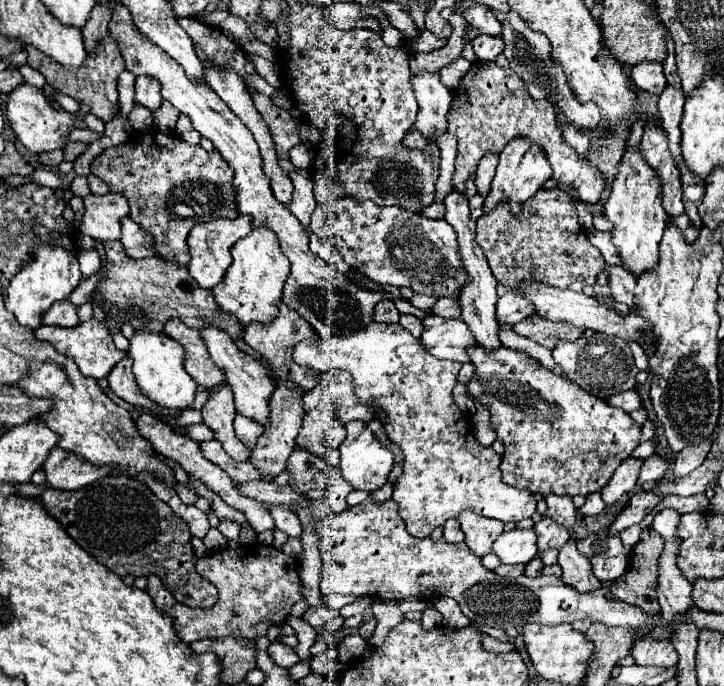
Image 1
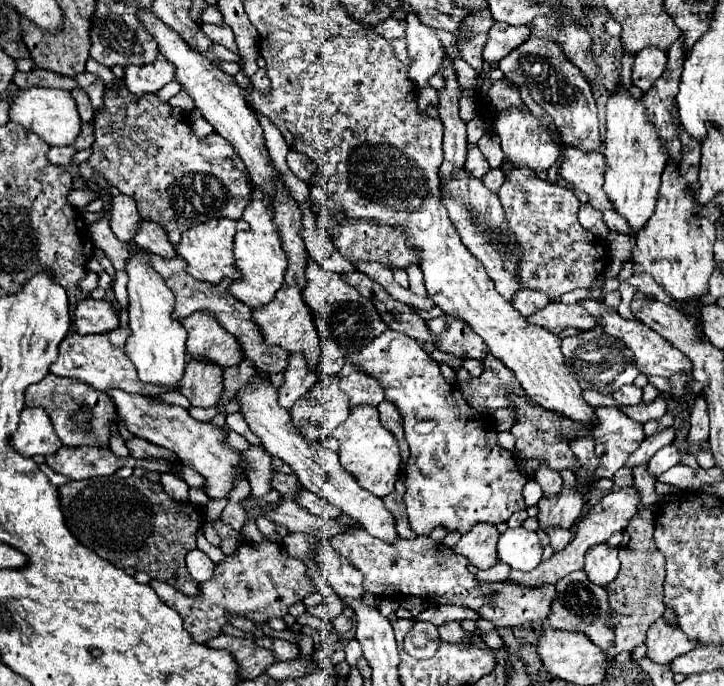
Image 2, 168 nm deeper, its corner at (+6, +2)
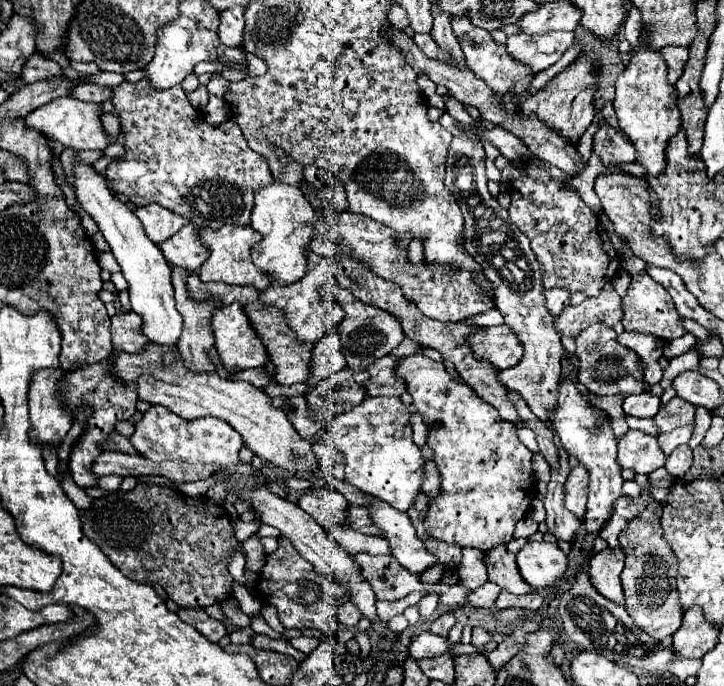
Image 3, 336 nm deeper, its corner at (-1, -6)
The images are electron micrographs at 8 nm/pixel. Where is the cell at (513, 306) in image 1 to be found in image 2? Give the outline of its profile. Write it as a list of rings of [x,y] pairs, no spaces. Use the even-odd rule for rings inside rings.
[[[519,290],[519,296],[515,296],[515,304],[513,308],[519,310],[523,316],[531,316],[535,312],[539,312],[541,308],[545,308],[549,304],[549,296],[545,292],[539,292],[539,290]]]

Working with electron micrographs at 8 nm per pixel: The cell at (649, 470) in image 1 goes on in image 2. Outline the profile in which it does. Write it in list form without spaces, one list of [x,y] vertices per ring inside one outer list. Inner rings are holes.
[[[669,444],[669,446],[663,446],[659,452],[655,452],[655,456],[649,460],[647,470],[649,470],[653,476],[659,476],[659,474],[663,474],[665,470],[673,468],[675,464],[679,464],[679,460],[681,460],[679,448],[677,448],[675,444]]]

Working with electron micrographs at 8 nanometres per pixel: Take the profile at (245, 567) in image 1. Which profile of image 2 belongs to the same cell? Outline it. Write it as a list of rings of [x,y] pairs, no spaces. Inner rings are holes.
[[[259,542],[241,544],[235,556],[217,564],[215,576],[209,582],[199,584],[197,596],[185,596],[165,582],[151,582],[157,596],[183,618],[185,630],[195,642],[207,642],[221,634],[227,622],[227,612],[241,614],[253,622],[267,622],[271,618],[283,618],[289,606],[303,602],[305,596],[315,592],[315,584],[307,574],[307,566],[299,558],[291,558],[281,544]]]

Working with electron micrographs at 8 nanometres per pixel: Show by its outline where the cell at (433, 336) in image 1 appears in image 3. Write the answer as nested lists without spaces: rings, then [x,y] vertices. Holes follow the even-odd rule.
[[[508,326],[478,328],[472,336],[466,336],[466,344],[474,356],[486,356],[496,370],[514,366],[522,358],[522,344]]]

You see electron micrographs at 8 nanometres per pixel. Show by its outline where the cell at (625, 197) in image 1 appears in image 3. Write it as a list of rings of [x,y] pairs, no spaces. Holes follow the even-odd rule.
[[[642,40],[638,50],[632,54],[626,70],[616,80],[614,110],[622,134],[636,148],[636,164],[646,168],[646,180],[656,178],[666,168],[666,144],[680,130],[680,112],[676,106],[676,90],[666,80],[666,64],[662,56],[648,50]]]

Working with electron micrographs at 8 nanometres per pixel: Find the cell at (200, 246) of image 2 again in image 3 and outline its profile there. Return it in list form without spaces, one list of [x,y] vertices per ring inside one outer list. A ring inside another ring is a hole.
[[[226,224],[218,230],[212,230],[212,228],[206,228],[202,234],[200,234],[200,242],[202,246],[208,248],[210,256],[206,258],[206,262],[202,264],[200,268],[200,278],[202,282],[226,282],[226,284],[238,284],[238,286],[244,286],[244,284],[250,284],[254,286],[256,290],[266,290],[270,286],[270,278],[266,274],[262,274],[254,264],[252,264],[252,258],[250,258],[250,248],[254,242],[258,242],[260,236],[250,228],[250,226],[234,226],[234,224]]]

